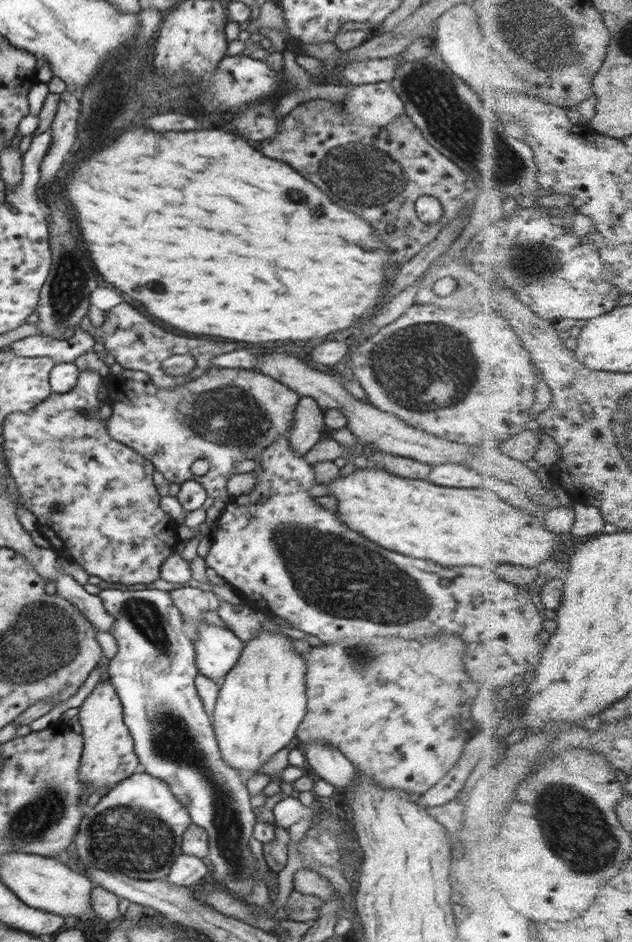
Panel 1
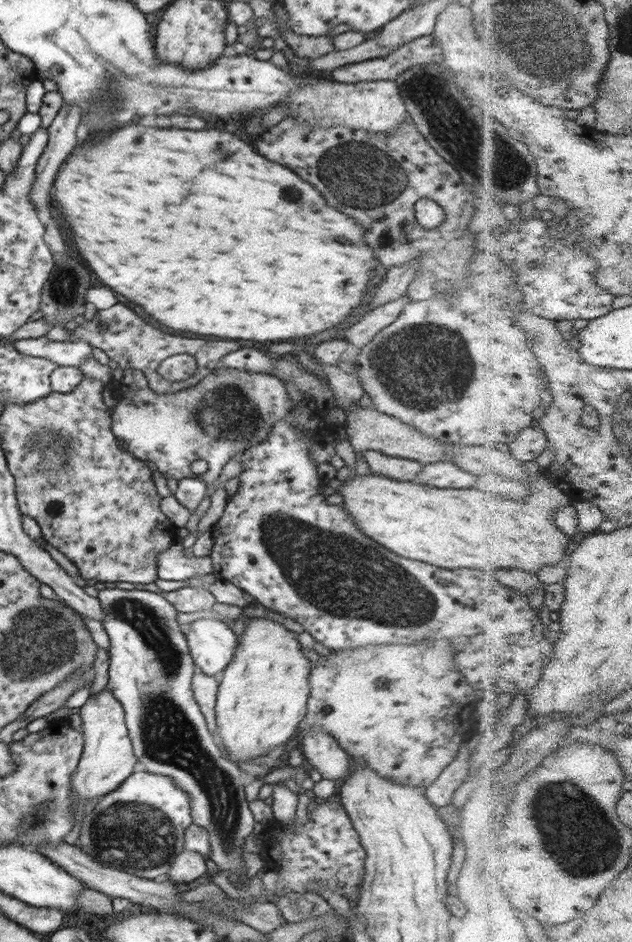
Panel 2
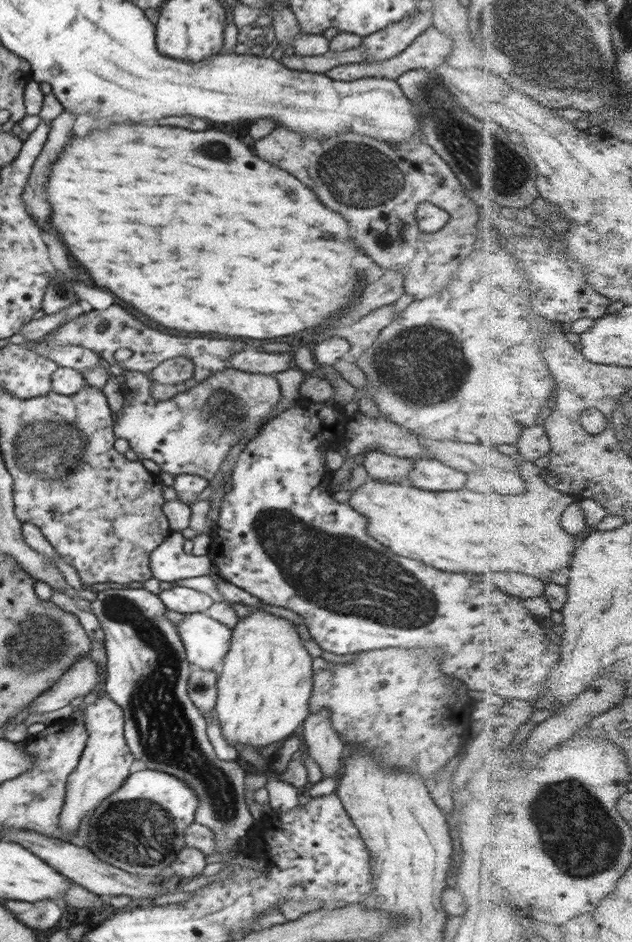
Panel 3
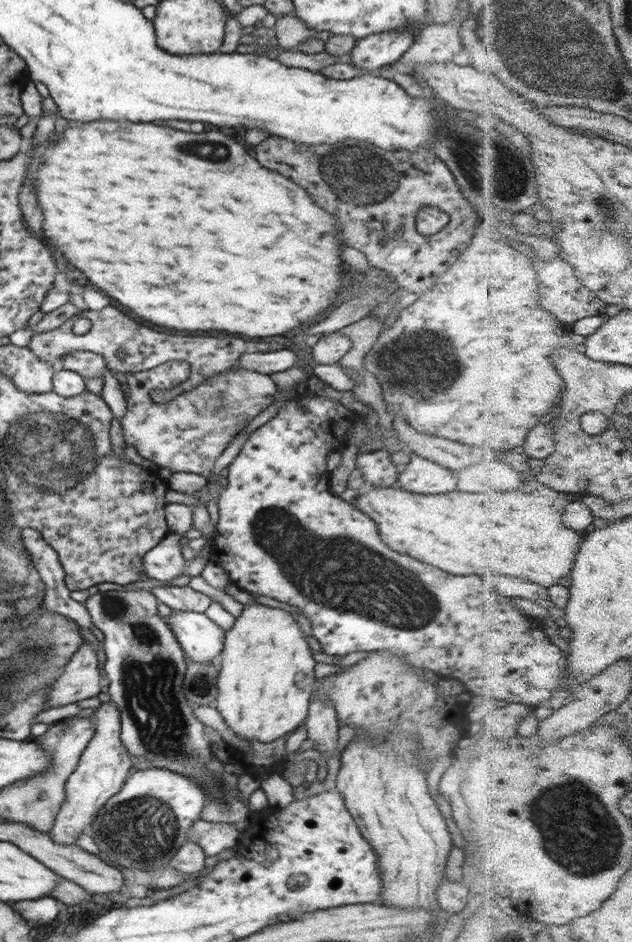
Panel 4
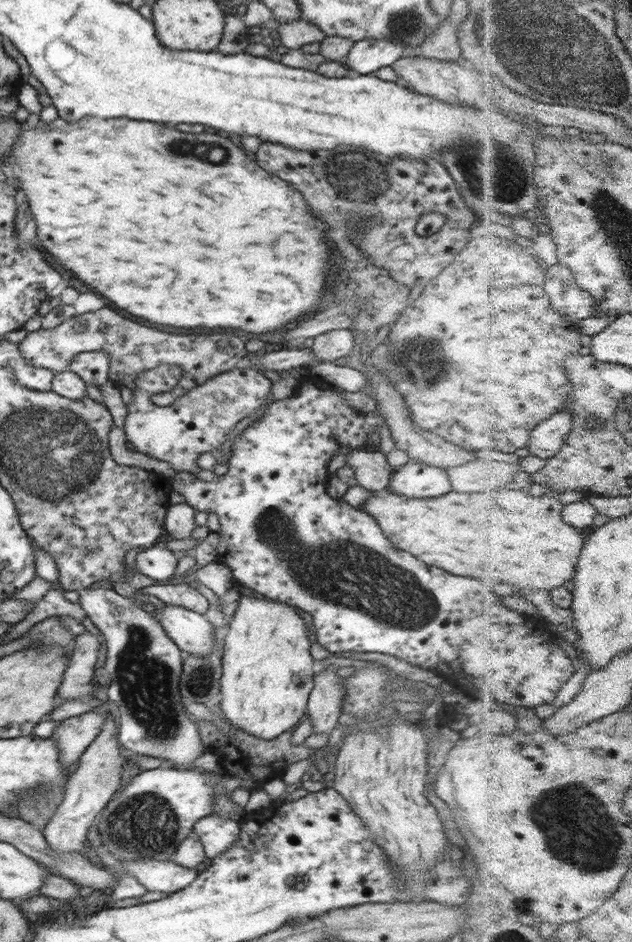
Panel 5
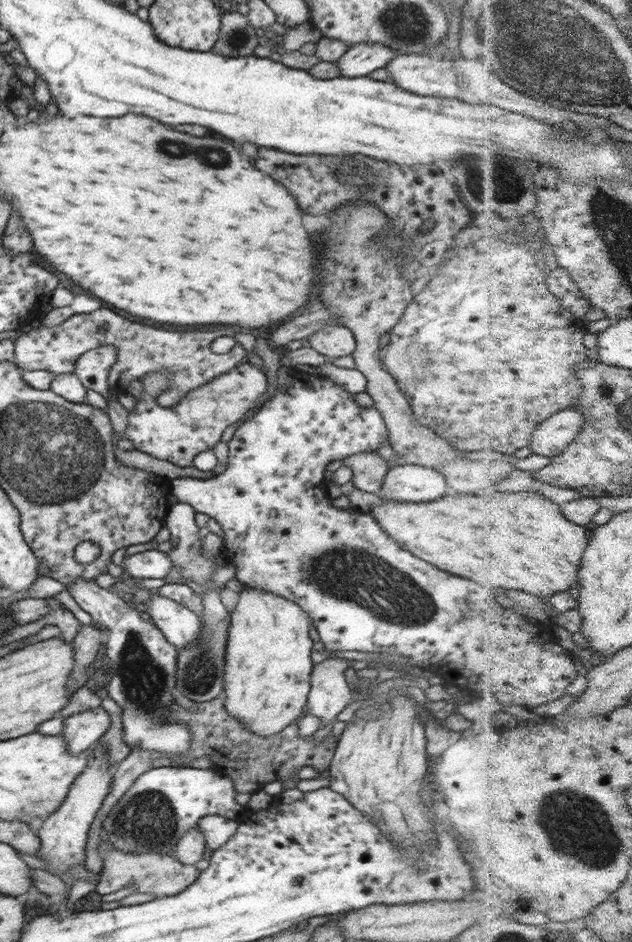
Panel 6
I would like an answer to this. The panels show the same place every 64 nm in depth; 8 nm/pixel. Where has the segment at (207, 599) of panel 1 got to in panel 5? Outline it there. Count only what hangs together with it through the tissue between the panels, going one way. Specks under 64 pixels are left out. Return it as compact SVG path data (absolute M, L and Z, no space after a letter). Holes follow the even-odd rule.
M186 583L176 585L154 584L146 588L148 595L156 596L162 602L193 609L198 614L208 610L208 600L197 589Z

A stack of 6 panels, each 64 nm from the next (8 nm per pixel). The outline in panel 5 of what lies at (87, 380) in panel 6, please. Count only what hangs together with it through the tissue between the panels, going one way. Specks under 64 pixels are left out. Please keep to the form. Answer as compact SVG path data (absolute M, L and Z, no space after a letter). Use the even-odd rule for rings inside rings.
M86 352L76 355L68 371L82 378L86 385L102 387L109 380L110 356L106 352Z

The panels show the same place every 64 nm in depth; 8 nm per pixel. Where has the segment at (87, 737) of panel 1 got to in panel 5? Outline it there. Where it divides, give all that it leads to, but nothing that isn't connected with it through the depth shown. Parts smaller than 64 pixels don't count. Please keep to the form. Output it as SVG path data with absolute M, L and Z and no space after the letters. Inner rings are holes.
M109 712L105 717L102 732L79 758L78 767L66 782L64 798L58 810L42 830L46 843L55 852L84 853L86 851L84 842L87 840L89 829L94 826L100 812L106 808L122 786L122 770L128 758L122 756L119 750L120 744L116 739L118 729L114 719Z

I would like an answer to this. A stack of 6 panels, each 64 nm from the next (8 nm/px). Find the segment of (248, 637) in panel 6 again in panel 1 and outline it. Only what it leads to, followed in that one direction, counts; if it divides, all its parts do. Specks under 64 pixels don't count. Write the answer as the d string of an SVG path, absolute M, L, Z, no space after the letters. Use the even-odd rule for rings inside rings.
M262 629L243 646L241 657L220 681L214 709L213 729L222 758L238 772L259 774L262 764L278 750L286 748L294 740L296 729L307 713L307 688L305 683L307 664L294 649L292 639L280 631Z

